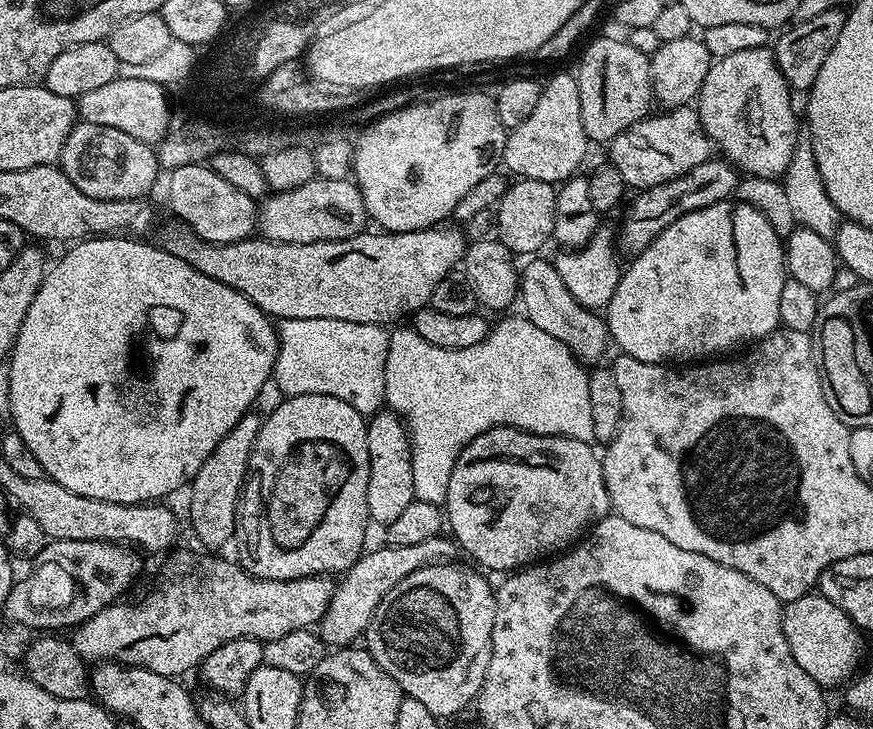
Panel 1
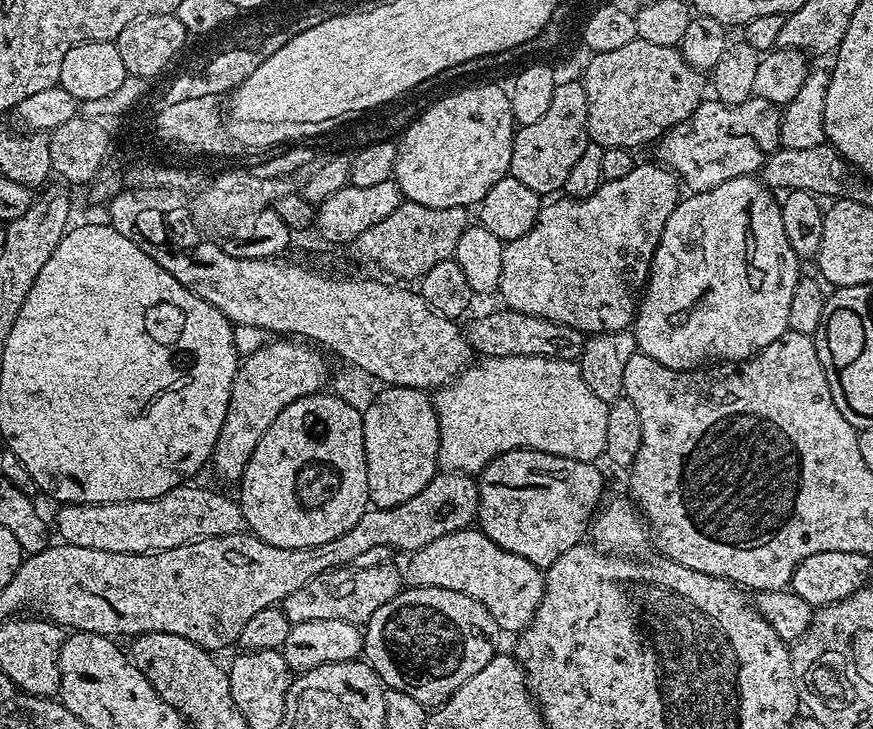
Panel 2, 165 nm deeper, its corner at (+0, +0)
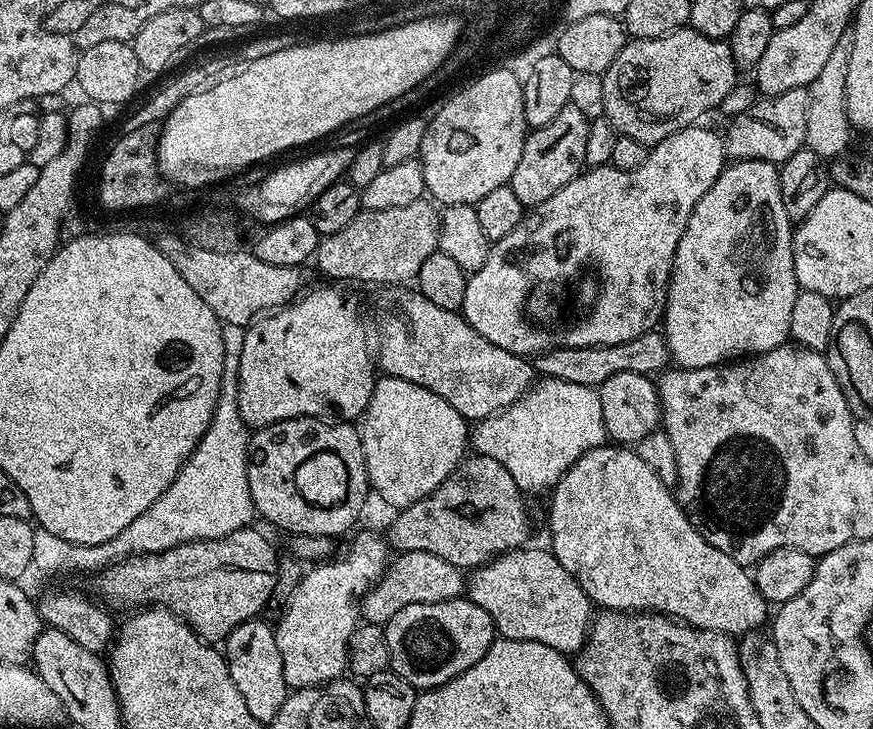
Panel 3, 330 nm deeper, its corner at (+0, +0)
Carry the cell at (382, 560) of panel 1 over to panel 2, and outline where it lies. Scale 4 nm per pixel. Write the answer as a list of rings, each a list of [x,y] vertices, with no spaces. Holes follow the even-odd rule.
[[[469,526],[450,534],[442,534],[442,538],[434,538],[434,542],[426,542],[426,546],[411,553],[405,560],[408,561],[402,564],[402,580],[407,587],[441,588],[442,590],[465,592],[470,598],[482,602],[482,606],[486,606],[486,610],[490,610],[497,629],[501,633],[519,634],[523,632],[525,626],[534,618],[544,597],[544,572],[542,569],[518,554],[510,554],[510,550],[502,550],[502,546],[490,542],[490,538],[486,538],[486,534],[476,526]]]

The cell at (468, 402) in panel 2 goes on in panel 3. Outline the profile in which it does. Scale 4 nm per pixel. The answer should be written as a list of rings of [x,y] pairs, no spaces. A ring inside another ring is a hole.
[[[547,378],[537,379],[525,396],[519,396],[510,407],[479,421],[470,432],[471,447],[481,456],[489,456],[494,458],[494,462],[502,462],[502,466],[510,470],[510,478],[518,482],[520,491],[525,494],[540,492],[543,488],[555,488],[560,478],[566,474],[566,470],[570,470],[570,466],[574,466],[574,462],[578,462],[582,454],[605,447],[608,439],[599,391],[590,386],[578,386],[578,382]]]

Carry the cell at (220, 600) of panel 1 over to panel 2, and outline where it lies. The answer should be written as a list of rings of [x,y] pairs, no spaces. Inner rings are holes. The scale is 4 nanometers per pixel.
[[[391,563],[377,568],[358,568],[345,566],[332,568],[329,572],[310,578],[302,590],[294,590],[282,601],[284,613],[292,624],[314,622],[322,618],[338,618],[351,624],[367,625],[374,610],[379,610],[402,591],[402,572],[399,567],[392,568]]]

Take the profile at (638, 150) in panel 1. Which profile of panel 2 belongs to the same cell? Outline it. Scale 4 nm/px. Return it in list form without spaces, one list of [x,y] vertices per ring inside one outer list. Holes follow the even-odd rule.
[[[752,96],[740,104],[726,104],[715,98],[705,98],[678,126],[664,133],[655,145],[655,159],[669,168],[689,193],[705,192],[730,178],[759,173],[766,158],[780,142],[780,118],[777,105]]]

